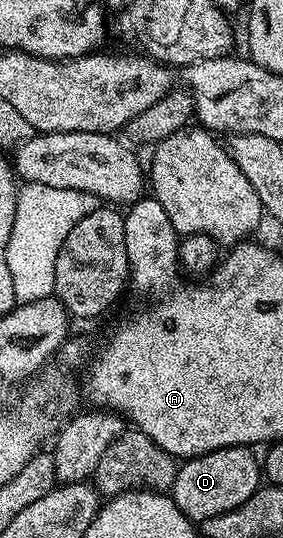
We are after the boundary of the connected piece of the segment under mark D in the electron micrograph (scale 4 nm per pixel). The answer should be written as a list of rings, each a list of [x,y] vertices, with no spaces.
[[[226,447],[182,460],[169,490],[177,509],[189,520],[202,521],[217,517],[217,513],[229,513],[229,509],[237,509],[237,505],[245,505],[261,486],[261,463],[251,451],[254,450],[247,447]]]

